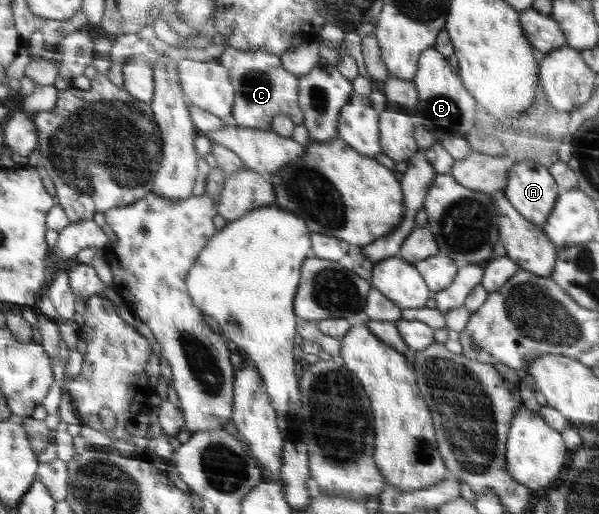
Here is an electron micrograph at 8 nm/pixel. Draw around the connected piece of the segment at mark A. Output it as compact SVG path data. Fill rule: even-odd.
M533 160L514 164L508 173L504 196L529 222L544 226L559 200L559 188L545 166Z

